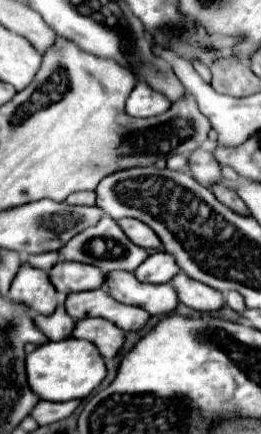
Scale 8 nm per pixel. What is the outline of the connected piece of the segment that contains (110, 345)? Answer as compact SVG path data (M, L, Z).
M104 319L76 321L76 329L74 329L72 337L88 339L88 341L96 343L104 359L114 359L124 345L124 331L116 329L116 325L112 325L112 321L104 321Z

